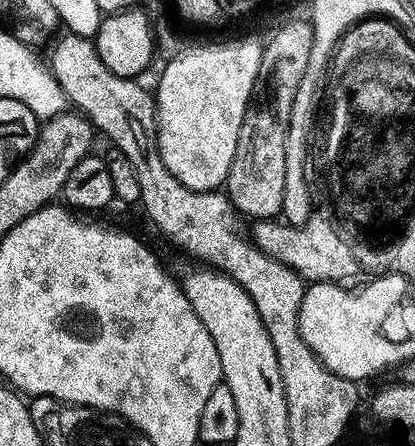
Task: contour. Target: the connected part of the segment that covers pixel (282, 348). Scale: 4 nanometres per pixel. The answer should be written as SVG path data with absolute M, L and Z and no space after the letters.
M65 33L54 43L50 51L48 66L50 72L56 77L60 89L65 93L67 100L74 103L79 112L89 119L91 124L99 132L102 131L114 142L113 146L132 161L136 169L136 178L140 180L140 204L141 210L146 210L146 215L158 226L158 231L170 243L175 243L186 255L191 255L194 261L201 261L205 266L213 267L216 271L223 271L239 283L252 297L268 333L272 337L272 345L276 349L276 357L280 365L280 373L284 373L284 397L316 397L316 395L360 395L360 387L355 380L340 377L334 371L328 370L323 363L308 349L304 337L298 328L300 317L300 305L302 304L302 293L304 280L288 265L280 260L266 255L258 248L254 240L248 237L247 232L242 232L243 220L221 190L217 191L193 191L188 189L164 165L161 154L158 152L158 109L156 99L141 87L138 79L125 79L116 77L108 65L98 56L97 46L87 36Z

